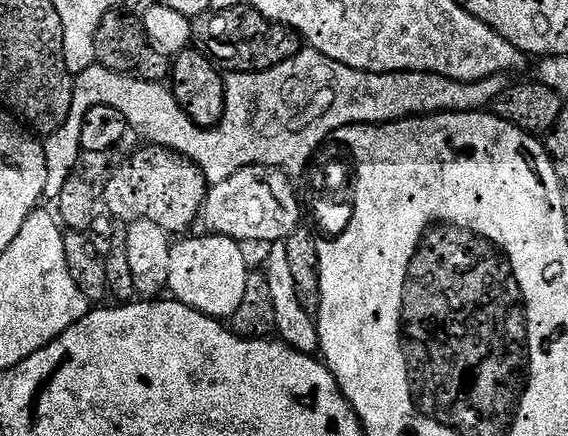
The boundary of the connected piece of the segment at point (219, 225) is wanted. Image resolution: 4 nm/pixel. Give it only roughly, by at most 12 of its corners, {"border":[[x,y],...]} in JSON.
{"border":[[242,168],[209,189],[199,221],[241,244],[301,225],[293,179]]}

